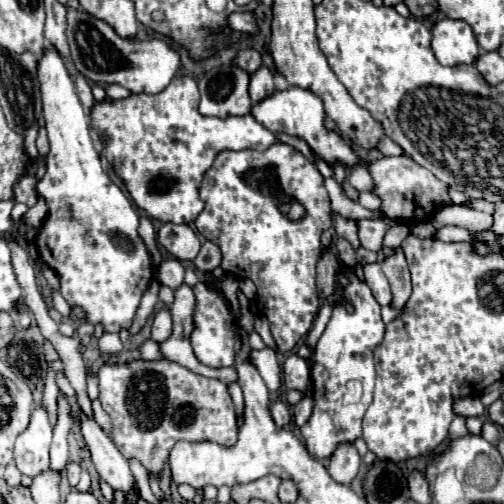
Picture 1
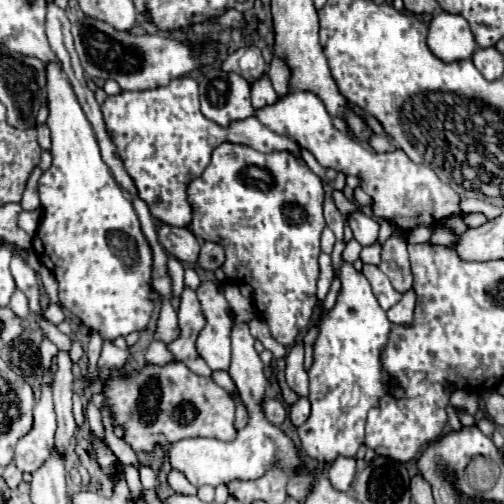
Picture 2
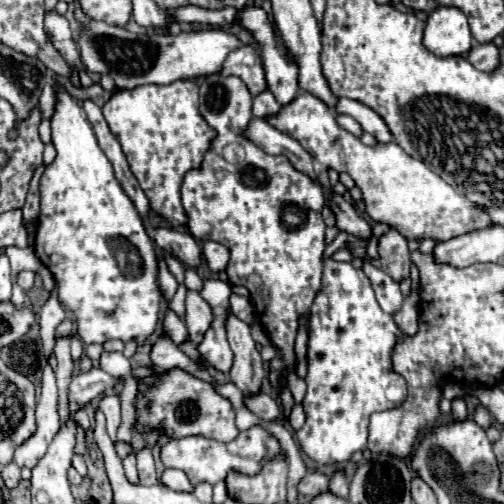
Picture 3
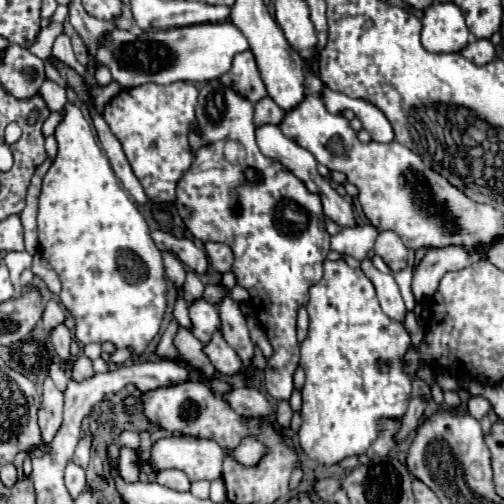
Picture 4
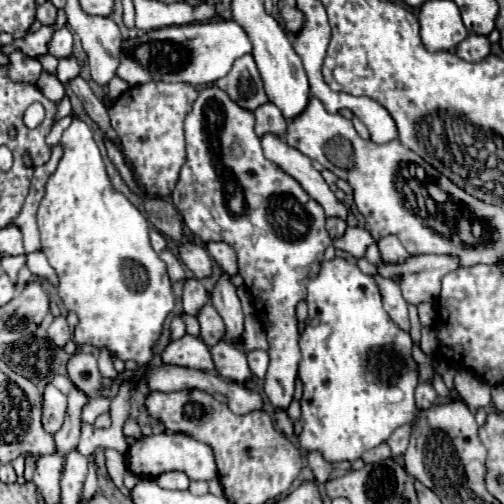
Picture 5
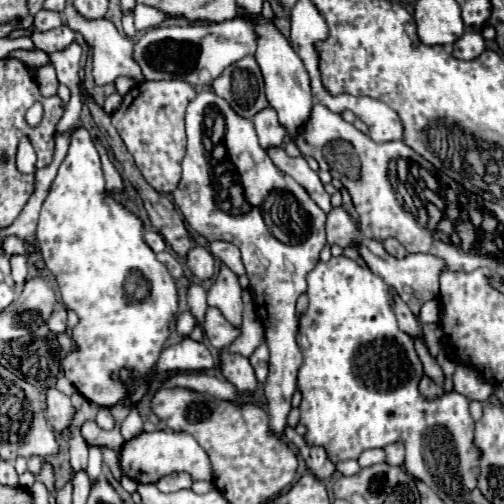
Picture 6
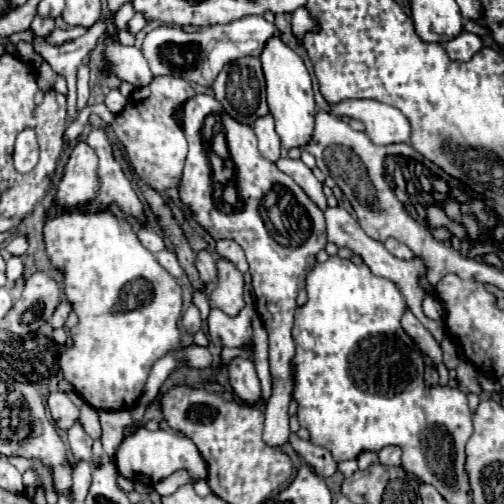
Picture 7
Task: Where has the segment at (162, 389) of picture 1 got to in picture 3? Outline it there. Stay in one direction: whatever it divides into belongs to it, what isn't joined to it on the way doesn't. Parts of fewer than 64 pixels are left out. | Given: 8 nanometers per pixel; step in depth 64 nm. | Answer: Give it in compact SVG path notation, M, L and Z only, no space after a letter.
M182 368L156 372L140 380L134 430L138 434L158 430L170 438L206 436L218 442L232 442L238 436L238 428L234 424L234 408L230 400L222 398L210 382L204 382Z

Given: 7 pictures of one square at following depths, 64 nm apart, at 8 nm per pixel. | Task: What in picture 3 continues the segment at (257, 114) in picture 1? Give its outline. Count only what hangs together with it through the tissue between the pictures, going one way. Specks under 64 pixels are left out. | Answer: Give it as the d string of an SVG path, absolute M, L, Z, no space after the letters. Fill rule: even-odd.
M298 92L298 96L284 104L278 114L266 116L264 120L276 130L298 140L322 168L348 172L364 194L364 204L370 218L396 228L406 240L422 240L424 236L430 236L444 242L452 236L472 232L472 228L484 228L484 224L492 222L482 208L474 206L466 196L454 192L450 184L444 184L440 176L436 176L422 160L408 156L396 142L370 148L354 134L342 130L330 108L310 92ZM408 190L412 194L404 194Z

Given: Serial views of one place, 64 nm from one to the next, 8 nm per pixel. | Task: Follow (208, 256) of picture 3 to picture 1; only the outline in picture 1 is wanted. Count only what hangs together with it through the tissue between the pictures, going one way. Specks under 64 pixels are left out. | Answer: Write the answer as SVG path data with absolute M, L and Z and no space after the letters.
M204 242L198 256L192 260L194 268L198 270L214 270L222 262L222 252L214 242Z

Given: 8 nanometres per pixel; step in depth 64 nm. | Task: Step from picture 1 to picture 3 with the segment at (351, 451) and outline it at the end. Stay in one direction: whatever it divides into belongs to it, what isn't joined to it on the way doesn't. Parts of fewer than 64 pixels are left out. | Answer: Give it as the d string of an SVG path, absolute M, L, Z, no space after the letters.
M334 470L330 476L330 490L336 492L336 496L348 498L348 476L344 470Z

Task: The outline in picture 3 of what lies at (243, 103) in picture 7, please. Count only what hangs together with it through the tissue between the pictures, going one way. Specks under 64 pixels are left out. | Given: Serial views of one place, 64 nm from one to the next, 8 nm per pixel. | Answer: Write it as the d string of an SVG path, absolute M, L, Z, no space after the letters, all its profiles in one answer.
M242 46L230 52L222 64L222 74L242 78L252 96L256 96L260 88L266 88L262 58L254 46Z

